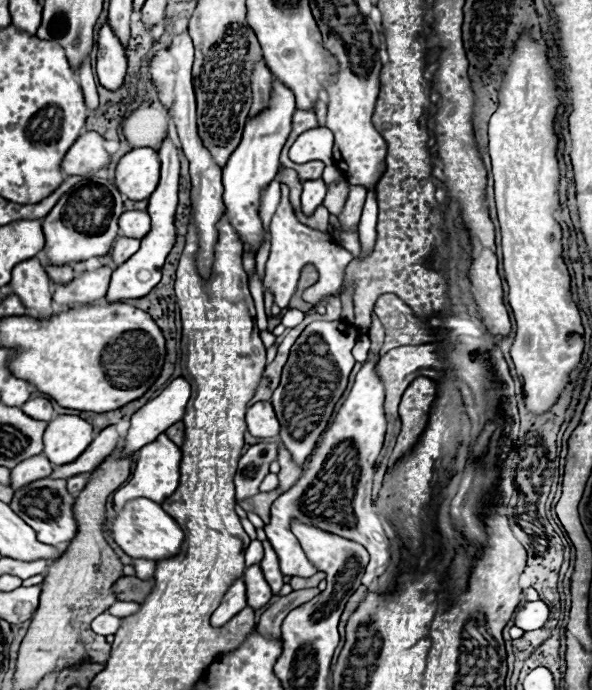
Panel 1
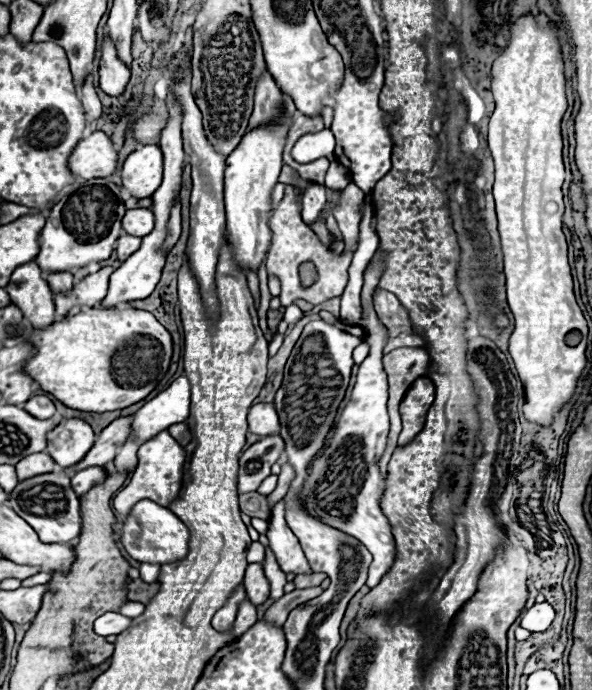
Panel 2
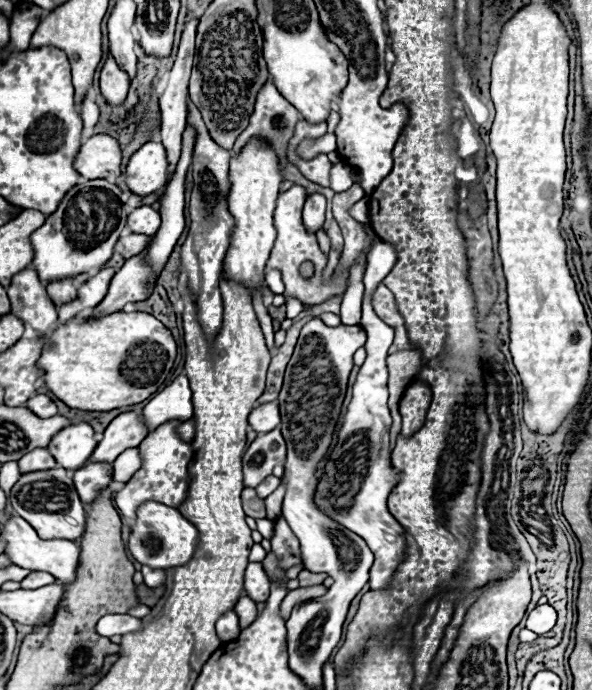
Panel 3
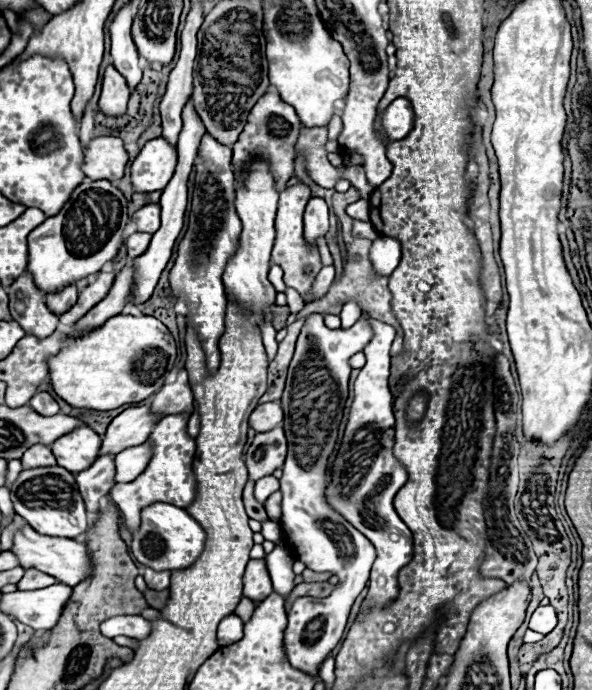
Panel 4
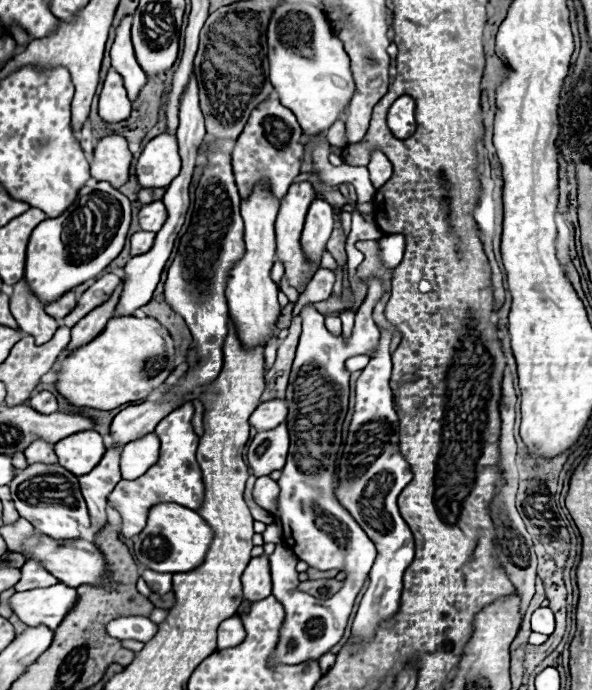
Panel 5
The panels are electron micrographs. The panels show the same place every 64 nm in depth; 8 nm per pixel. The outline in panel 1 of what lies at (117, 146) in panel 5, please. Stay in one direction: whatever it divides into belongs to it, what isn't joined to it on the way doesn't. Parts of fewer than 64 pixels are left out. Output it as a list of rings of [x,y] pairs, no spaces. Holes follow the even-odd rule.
[[[86,132],[66,152],[60,170],[66,176],[92,176],[100,168],[110,164],[110,154],[104,150],[104,138],[96,132]]]

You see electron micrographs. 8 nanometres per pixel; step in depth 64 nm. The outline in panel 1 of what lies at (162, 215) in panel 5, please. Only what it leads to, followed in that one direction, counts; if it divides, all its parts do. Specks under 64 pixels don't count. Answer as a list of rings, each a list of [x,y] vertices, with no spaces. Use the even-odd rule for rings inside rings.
[[[128,210],[120,216],[118,224],[122,236],[142,240],[142,236],[146,236],[150,230],[150,216],[146,210]]]

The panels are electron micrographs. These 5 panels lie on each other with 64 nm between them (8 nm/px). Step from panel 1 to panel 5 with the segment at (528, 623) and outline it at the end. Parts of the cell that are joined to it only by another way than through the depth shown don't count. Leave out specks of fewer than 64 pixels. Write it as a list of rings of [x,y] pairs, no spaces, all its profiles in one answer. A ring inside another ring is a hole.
[[[538,608],[532,614],[532,630],[540,634],[552,634],[554,632],[554,612],[550,608]]]

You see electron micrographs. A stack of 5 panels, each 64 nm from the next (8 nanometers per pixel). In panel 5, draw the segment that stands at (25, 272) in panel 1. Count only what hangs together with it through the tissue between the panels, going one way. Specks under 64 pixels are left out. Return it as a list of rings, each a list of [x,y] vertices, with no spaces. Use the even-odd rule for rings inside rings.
[[[26,280],[14,284],[14,292],[10,296],[10,310],[18,322],[18,328],[24,334],[34,336],[36,344],[44,344],[58,330],[58,320],[44,312],[44,304],[38,302],[38,296],[30,294]]]

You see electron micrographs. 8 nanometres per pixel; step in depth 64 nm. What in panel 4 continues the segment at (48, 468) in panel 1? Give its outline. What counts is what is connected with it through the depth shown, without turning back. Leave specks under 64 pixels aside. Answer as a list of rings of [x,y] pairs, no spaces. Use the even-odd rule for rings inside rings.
[[[36,444],[36,446],[28,448],[20,460],[22,460],[24,470],[56,466],[56,460],[54,460],[54,456],[52,456],[50,448],[48,448],[48,446],[42,446],[42,444]]]

